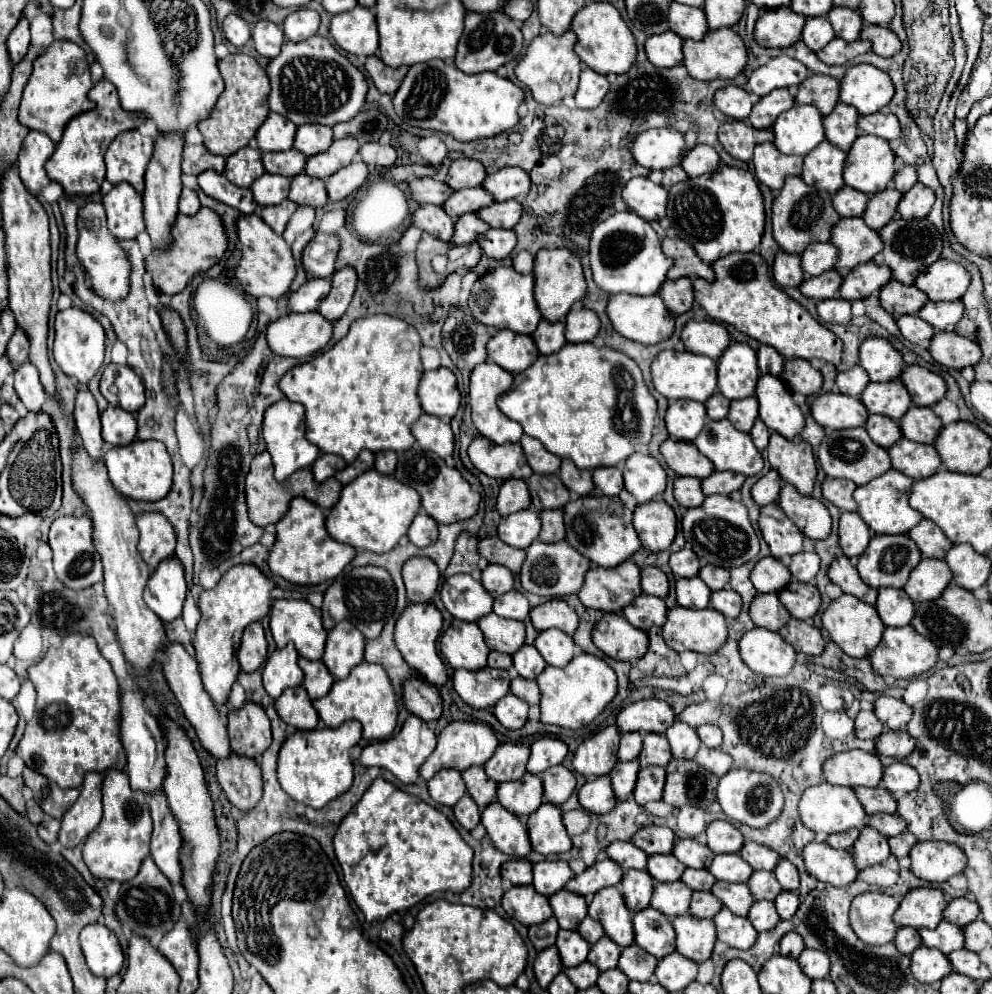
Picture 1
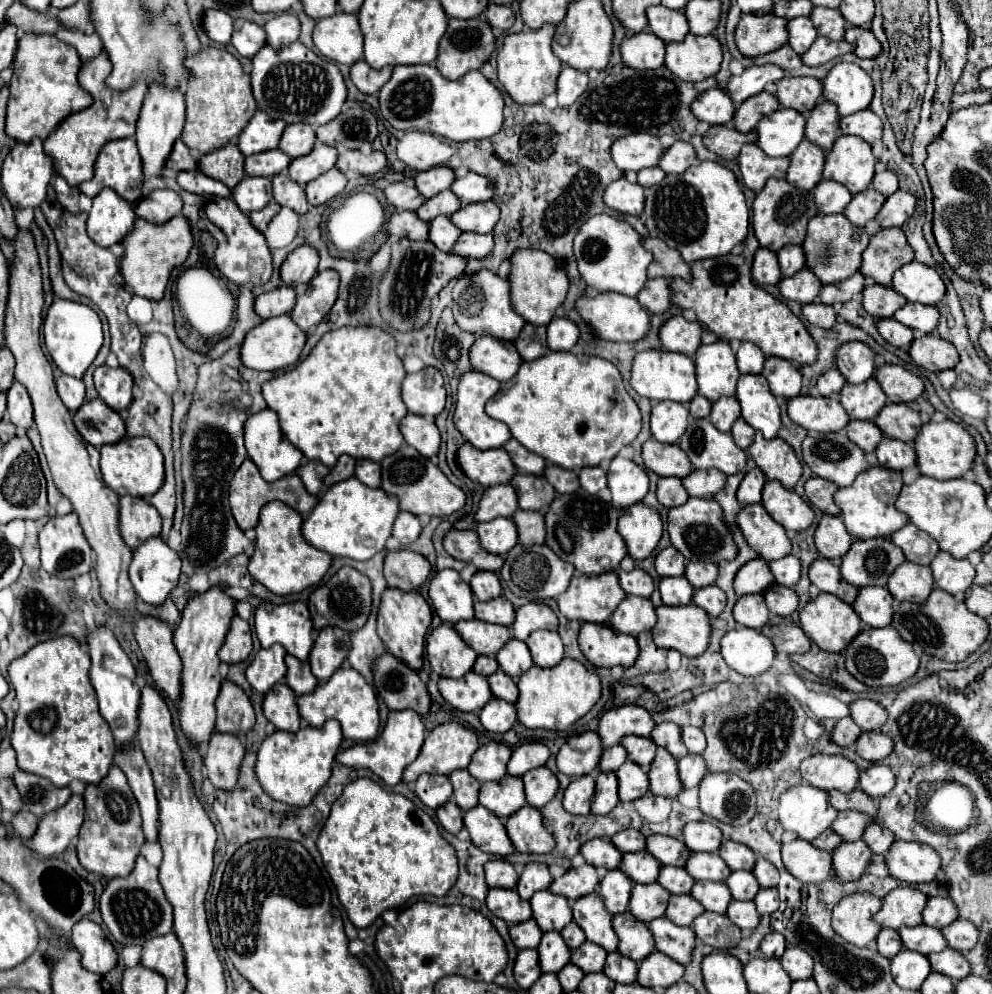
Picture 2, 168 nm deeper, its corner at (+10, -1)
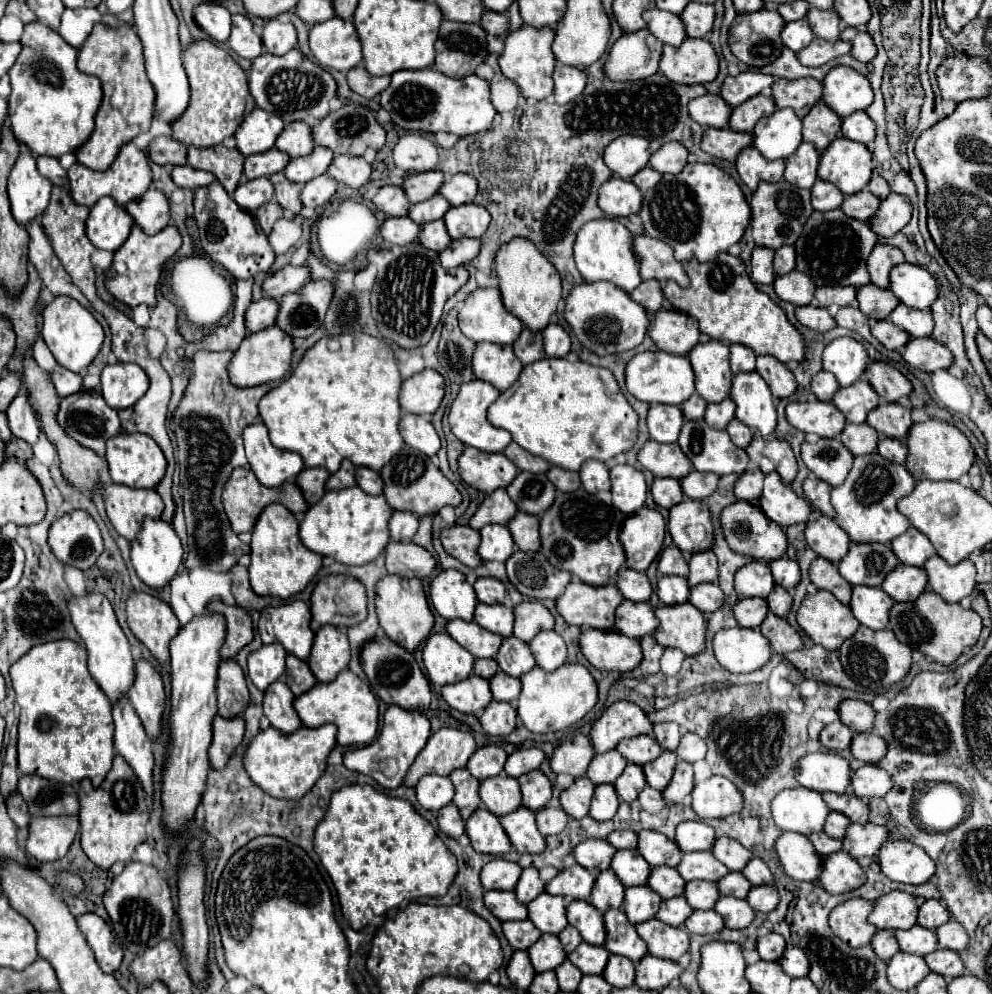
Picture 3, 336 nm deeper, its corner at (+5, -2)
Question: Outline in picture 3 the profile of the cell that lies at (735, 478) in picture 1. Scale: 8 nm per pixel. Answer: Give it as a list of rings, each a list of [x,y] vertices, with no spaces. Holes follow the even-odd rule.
[[[690,471],[690,475],[686,475],[684,479],[680,479],[682,491],[686,497],[690,499],[706,499],[716,491],[718,485],[718,475],[714,473],[700,473],[700,471]]]

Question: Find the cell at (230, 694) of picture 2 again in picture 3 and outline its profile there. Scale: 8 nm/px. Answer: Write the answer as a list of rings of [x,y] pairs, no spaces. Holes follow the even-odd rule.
[[[234,659],[220,663],[216,679],[216,695],[218,695],[218,713],[222,717],[242,715],[242,711],[250,703],[244,673]]]

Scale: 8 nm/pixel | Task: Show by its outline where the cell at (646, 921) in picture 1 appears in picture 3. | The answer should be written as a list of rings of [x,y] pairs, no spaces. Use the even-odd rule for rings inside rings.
[[[610,909],[602,915],[602,919],[604,919],[604,927],[606,927],[604,947],[610,953],[628,957],[634,963],[638,963],[648,953],[646,943],[642,943],[634,925],[626,919],[622,909]]]

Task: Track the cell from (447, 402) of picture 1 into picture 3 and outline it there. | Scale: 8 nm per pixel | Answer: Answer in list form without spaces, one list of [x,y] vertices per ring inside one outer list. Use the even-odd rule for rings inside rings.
[[[424,369],[402,383],[400,407],[404,413],[432,415],[444,397],[444,379],[434,369]]]

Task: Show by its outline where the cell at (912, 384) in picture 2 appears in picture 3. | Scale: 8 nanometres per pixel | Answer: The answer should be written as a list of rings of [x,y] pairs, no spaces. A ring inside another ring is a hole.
[[[872,361],[868,363],[864,375],[866,375],[866,381],[872,385],[872,389],[884,401],[898,401],[900,397],[906,397],[912,391],[910,381],[888,363]]]

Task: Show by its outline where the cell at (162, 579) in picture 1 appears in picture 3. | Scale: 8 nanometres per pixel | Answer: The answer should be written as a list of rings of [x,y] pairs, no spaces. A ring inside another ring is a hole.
[[[144,519],[142,531],[132,541],[132,565],[138,577],[152,589],[160,589],[172,581],[182,565],[182,543],[170,523],[162,519]]]

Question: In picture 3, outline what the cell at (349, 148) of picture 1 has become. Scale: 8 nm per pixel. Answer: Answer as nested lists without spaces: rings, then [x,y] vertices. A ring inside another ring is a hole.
[[[314,147],[314,151],[306,157],[294,157],[284,169],[284,175],[294,183],[308,183],[310,179],[326,173],[328,165],[332,163],[334,153],[326,147]]]

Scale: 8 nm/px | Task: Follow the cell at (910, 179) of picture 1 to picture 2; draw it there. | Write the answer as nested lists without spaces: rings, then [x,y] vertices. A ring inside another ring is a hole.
[[[883,170],[883,172],[875,174],[875,178],[873,178],[873,188],[879,190],[883,196],[891,196],[891,194],[899,188],[897,176],[895,176],[891,170]]]

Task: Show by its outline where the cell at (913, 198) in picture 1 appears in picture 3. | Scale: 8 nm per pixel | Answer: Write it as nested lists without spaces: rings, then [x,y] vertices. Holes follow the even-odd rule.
[[[890,193],[880,203],[878,215],[874,213],[874,217],[870,219],[870,227],[874,233],[882,237],[892,237],[910,221],[910,215],[912,215],[910,201],[904,195]]]

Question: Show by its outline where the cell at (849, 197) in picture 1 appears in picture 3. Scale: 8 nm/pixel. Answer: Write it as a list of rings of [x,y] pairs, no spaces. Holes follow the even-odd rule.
[[[816,179],[810,193],[812,193],[812,207],[816,211],[838,209],[842,205],[842,201],[844,201],[844,195],[836,185],[832,185],[828,181],[820,181],[820,179]]]

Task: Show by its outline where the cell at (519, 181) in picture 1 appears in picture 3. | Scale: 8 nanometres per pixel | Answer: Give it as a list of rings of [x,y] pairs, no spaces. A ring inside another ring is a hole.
[[[458,173],[458,175],[448,177],[442,183],[442,187],[438,189],[438,193],[444,195],[444,199],[450,201],[450,205],[454,205],[454,207],[458,207],[462,203],[472,203],[476,191],[478,191],[476,179],[466,173]]]

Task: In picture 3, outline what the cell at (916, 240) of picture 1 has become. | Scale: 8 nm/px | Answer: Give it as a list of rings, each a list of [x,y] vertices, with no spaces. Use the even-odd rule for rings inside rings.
[[[876,245],[874,251],[868,257],[868,273],[870,281],[878,287],[888,287],[888,273],[894,265],[904,263],[904,255],[900,249],[890,247],[890,245]]]

